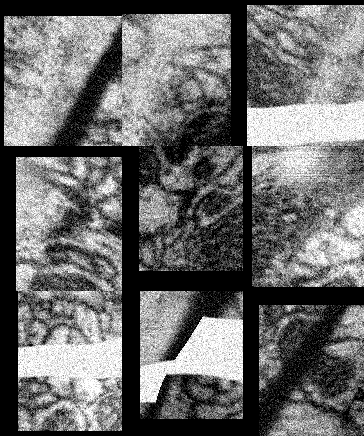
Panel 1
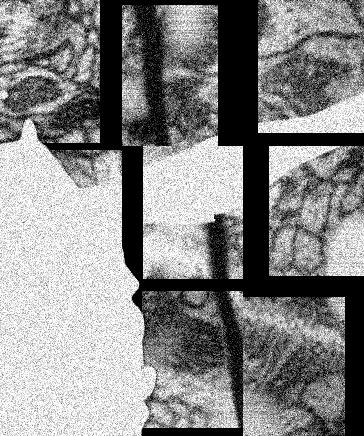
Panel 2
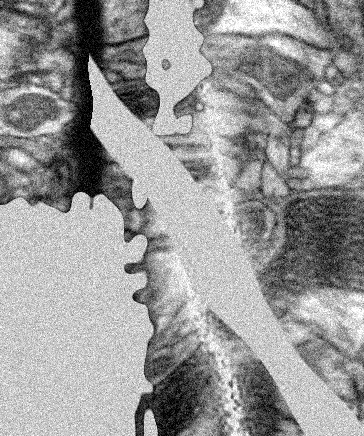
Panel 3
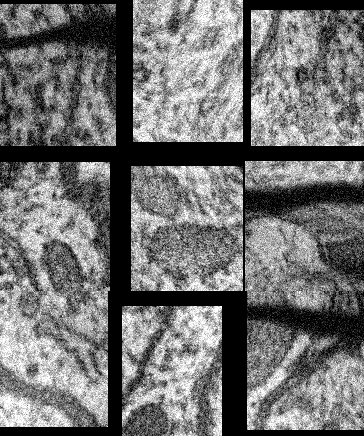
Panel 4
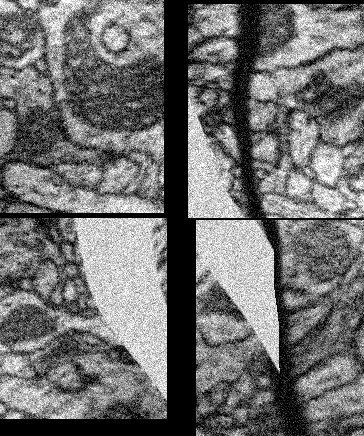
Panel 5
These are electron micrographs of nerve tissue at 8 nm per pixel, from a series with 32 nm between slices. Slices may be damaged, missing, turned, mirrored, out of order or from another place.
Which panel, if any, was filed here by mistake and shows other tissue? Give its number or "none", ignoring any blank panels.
4

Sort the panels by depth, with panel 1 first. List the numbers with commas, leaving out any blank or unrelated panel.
1, 3, 2, 5

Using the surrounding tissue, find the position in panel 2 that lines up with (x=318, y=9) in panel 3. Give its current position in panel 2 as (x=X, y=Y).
(x=360, y=0)

